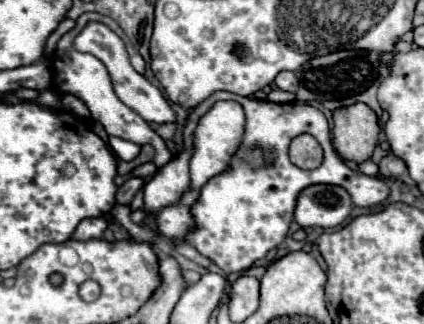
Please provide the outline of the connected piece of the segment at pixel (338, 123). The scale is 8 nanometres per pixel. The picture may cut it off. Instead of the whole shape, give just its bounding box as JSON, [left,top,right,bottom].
[332,102,380,164]

